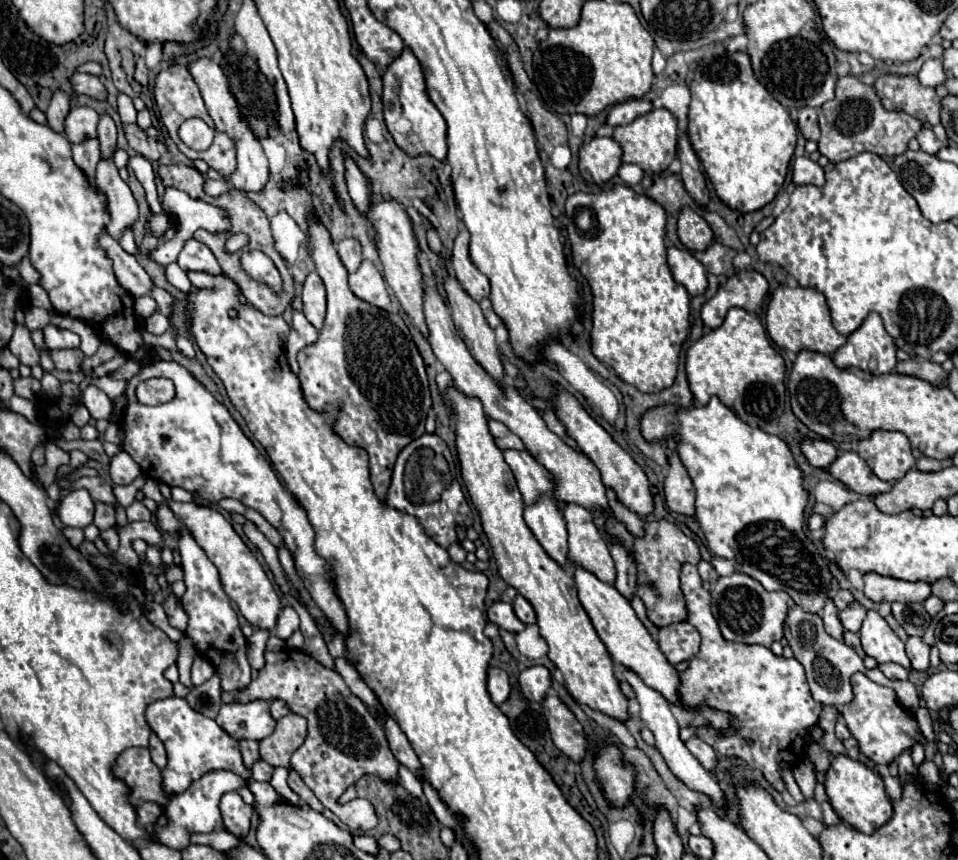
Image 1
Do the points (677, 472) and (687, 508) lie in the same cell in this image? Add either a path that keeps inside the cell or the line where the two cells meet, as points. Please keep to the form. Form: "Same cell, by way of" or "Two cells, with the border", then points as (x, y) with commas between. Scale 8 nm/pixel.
Same cell, by way of (681, 490)

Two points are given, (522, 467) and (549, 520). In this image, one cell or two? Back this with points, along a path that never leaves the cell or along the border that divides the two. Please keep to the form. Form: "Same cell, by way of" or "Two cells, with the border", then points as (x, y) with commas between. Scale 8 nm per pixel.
Two cells, with the border (525, 505), (533, 505), (533, 502), (537, 501), (537, 496), (539, 494), (550, 494)

